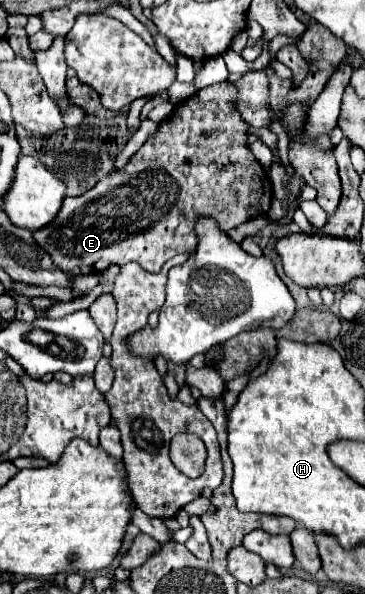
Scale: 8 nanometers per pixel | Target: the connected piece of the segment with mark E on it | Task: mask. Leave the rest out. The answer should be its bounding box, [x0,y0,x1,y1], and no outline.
[35,82,271,274]

